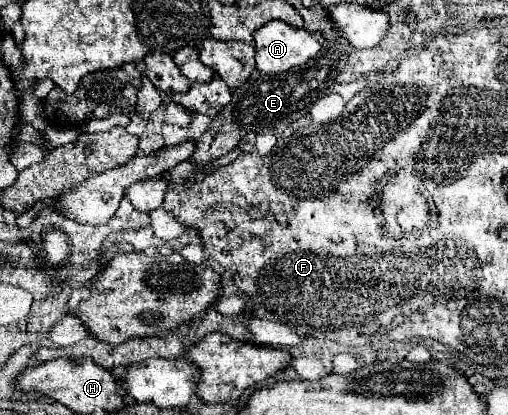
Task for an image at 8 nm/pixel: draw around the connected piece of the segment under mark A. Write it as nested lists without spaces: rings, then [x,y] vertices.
[[[272,20],[254,32],[256,68],[264,74],[278,74],[294,66],[302,66],[320,52],[322,42],[324,42],[322,32],[308,32],[304,28],[292,28],[284,20]]]

